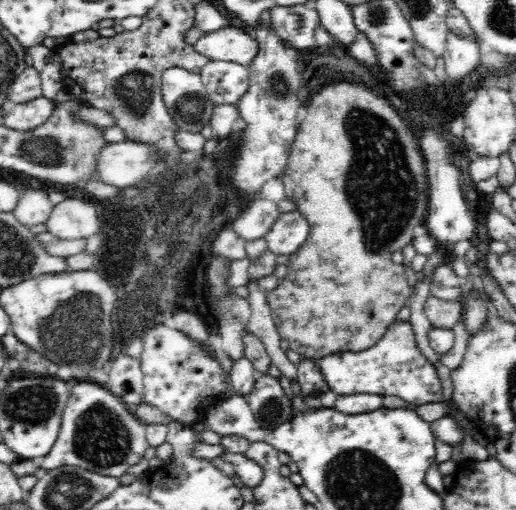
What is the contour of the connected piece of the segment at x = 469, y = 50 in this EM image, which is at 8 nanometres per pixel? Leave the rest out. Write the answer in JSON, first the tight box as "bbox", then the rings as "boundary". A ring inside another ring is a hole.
{"bbox":[442,32,480,82],"boundary":[[[448,32],[446,50],[442,57],[450,80],[458,82],[462,78],[474,75],[476,66],[480,63],[480,56],[480,45],[476,39]]]}

